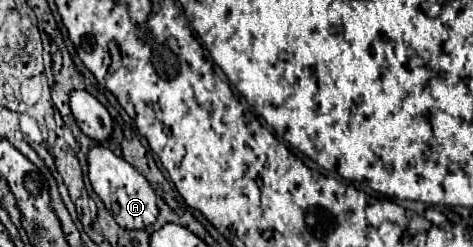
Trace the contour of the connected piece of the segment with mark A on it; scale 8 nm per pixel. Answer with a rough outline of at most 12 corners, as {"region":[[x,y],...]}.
{"region":[[107,146],[89,150],[89,180],[119,226],[155,224],[151,184]]}

